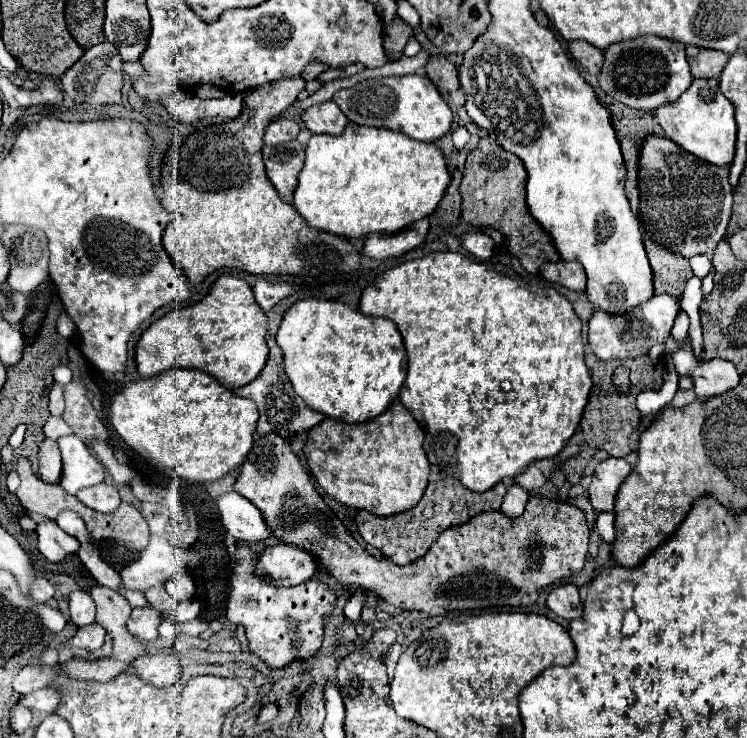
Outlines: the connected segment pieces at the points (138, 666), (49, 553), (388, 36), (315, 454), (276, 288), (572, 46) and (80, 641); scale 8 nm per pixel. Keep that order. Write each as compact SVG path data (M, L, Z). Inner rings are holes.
M171 652L141 656L133 662L133 668L135 668L139 678L143 678L145 682L159 686L159 688L171 686L171 684L179 682L183 676L181 664L179 664L177 656Z
M53 520L39 522L37 536L37 548L46 559L55 563L62 561L69 554L76 553L81 546L75 536L63 532Z
M403 20L385 26L385 52L389 60L399 60L403 56L403 50L411 35L413 35L411 27Z
M395 400L375 420L347 424L325 418L309 430L303 448L311 474L325 494L355 510L367 510L373 516L387 518L409 510L421 500L429 480L429 460L423 452L425 432L421 424Z
M257 280L257 284L253 286L253 294L255 294L255 302L259 304L261 310L271 310L275 304L279 304L283 298L287 298L289 294L293 294L297 290L297 286L293 284L285 284L285 282L267 282L267 280Z
M583 40L569 42L567 44L567 50L573 56L573 60L579 62L589 74L593 74L593 76L599 74L599 68L603 66L603 50L593 48L591 44L587 44Z
M91 624L91 626L83 626L77 630L75 638L69 640L69 644L73 644L75 648L83 648L83 650L99 650L105 642L105 628L99 624Z

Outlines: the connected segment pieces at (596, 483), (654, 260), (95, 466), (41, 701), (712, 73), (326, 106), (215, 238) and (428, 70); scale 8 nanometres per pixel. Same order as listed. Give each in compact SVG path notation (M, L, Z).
M607 458L597 466L589 486L589 500L597 512L613 512L617 490L631 470L633 468L625 458Z
M645 240L645 250L653 270L655 294L669 294L679 298L685 290L687 280L693 276L689 260L683 260L681 256L675 256L665 248L659 248L659 244L651 240Z
M75 434L61 436L59 440L63 470L61 470L61 486L65 492L75 494L77 490L93 484L101 484L105 480L105 466L89 452L85 442Z
M43 688L43 690L37 690L37 692L25 694L21 698L21 702L27 704L27 708L31 708L33 712L47 712L47 714L51 714L59 706L61 694L55 688Z
M687 46L687 60L695 78L719 78L729 56L719 50Z
M323 102L319 106L311 106L309 110L305 110L303 122L315 134L325 132L325 134L333 134L333 136L339 136L345 130L345 126L349 124L347 116L343 116L343 112L333 102Z
M301 76L253 88L247 92L247 106L239 118L199 130L183 146L175 144L181 158L177 182L161 182L165 188L163 206L175 214L163 244L191 284L201 284L219 268L281 276L325 276L357 270L361 256L355 246L341 236L307 226L299 212L281 200L265 172L261 158L265 126L273 116L279 116L277 112L289 110L303 88Z
M429 56L423 72L427 78L439 88L439 92L455 92L459 90L459 74L457 68L445 56Z

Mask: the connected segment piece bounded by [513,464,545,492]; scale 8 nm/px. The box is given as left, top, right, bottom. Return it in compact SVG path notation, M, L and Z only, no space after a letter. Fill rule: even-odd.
M529 466L523 474L519 474L517 478L513 478L513 482L521 488L525 488L527 492L535 492L537 488L541 488L545 484L545 476L541 474L541 470L537 466Z

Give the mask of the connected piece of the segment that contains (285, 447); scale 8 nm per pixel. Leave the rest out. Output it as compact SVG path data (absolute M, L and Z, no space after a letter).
M275 434L259 436L253 442L253 448L247 454L247 460L237 476L235 492L245 496L263 512L267 526L281 542L307 548L307 552L311 552L319 560L319 566L333 574L339 582L347 586L365 586L369 592L397 608L419 610L431 616L441 616L451 610L493 610L503 606L531 606L547 586L559 582L561 578L573 576L583 568L589 546L589 528L585 522L585 514L577 506L561 504L543 496L531 496L525 512L515 520L495 510L483 512L459 528L447 528L447 532L439 536L437 544L433 544L423 558L415 560L409 566L397 566L387 558L375 560L371 554L365 552L365 548L359 542L355 542L349 530L323 502L323 498L311 482L309 472L303 468L295 452L291 450L291 442Z

